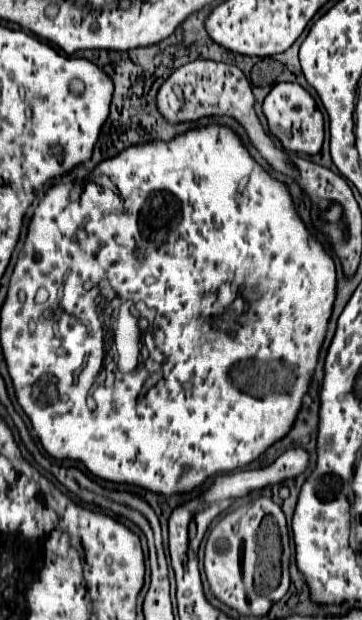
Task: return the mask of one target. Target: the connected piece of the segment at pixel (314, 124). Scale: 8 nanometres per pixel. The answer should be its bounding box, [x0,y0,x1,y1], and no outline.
[263,82,323,154]

